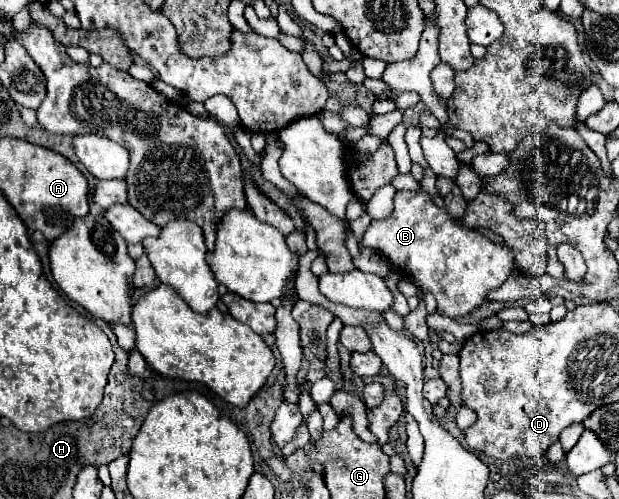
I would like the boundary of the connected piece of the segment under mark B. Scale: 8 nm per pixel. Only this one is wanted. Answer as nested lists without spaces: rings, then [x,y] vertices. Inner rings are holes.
[[[420,188],[418,192],[412,192],[412,190],[396,192],[394,212],[384,220],[370,222],[368,230],[362,236],[362,246],[378,250],[398,272],[414,278],[420,290],[430,292],[436,298],[438,314],[448,318],[466,316],[476,306],[480,306],[486,294],[498,288],[500,284],[504,284],[504,280],[512,274],[512,268],[514,268],[514,250],[504,240],[492,242],[480,232],[458,224],[444,208],[434,204],[432,196],[424,188]]]

